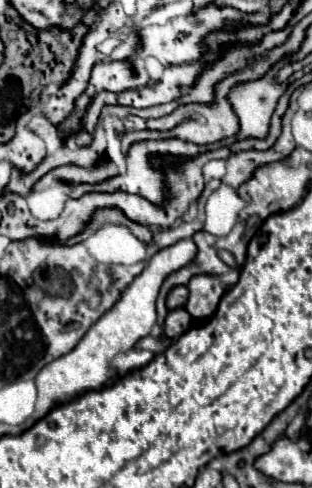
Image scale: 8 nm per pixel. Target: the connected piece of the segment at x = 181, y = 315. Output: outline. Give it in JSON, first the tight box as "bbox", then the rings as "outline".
{"bbox":[163,307,193,339],"outline":[[[179,307],[175,311],[169,311],[169,315],[165,319],[163,335],[169,337],[169,339],[177,339],[179,335],[183,335],[191,327],[191,321],[193,321],[193,317],[187,315],[187,309],[185,307]]]}

